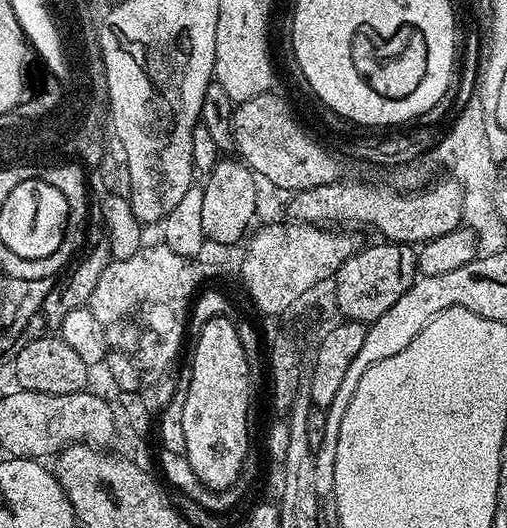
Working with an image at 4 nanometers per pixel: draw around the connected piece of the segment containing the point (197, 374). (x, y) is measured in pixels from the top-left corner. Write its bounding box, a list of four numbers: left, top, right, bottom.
[181,316,253,490]

